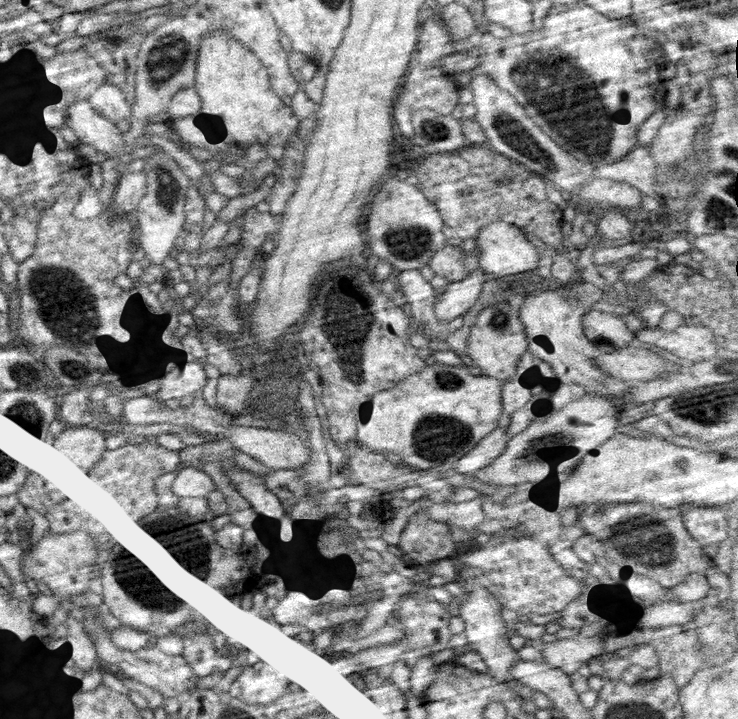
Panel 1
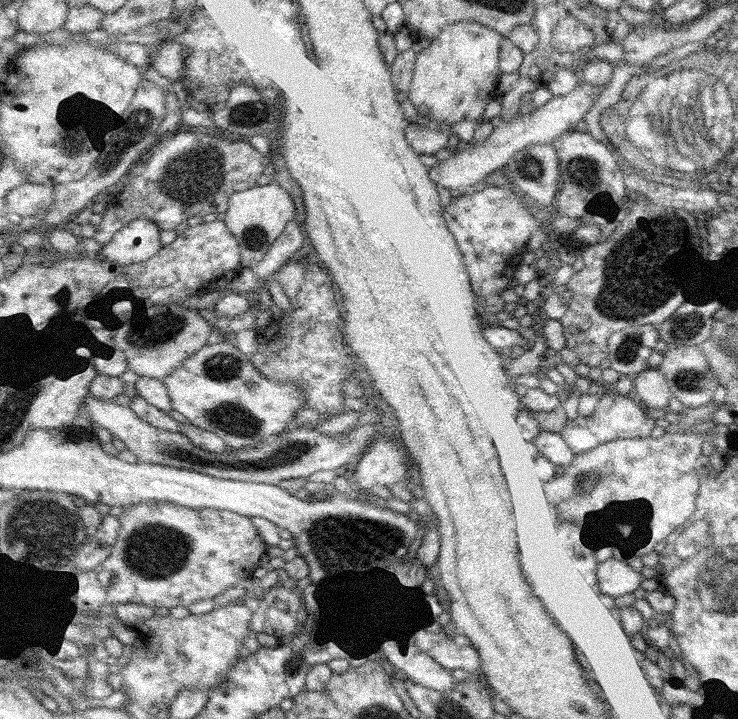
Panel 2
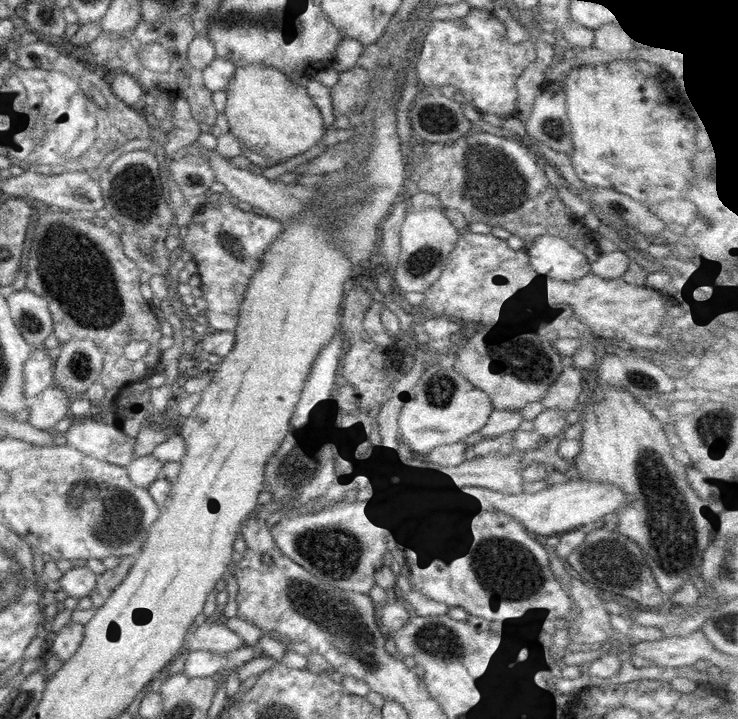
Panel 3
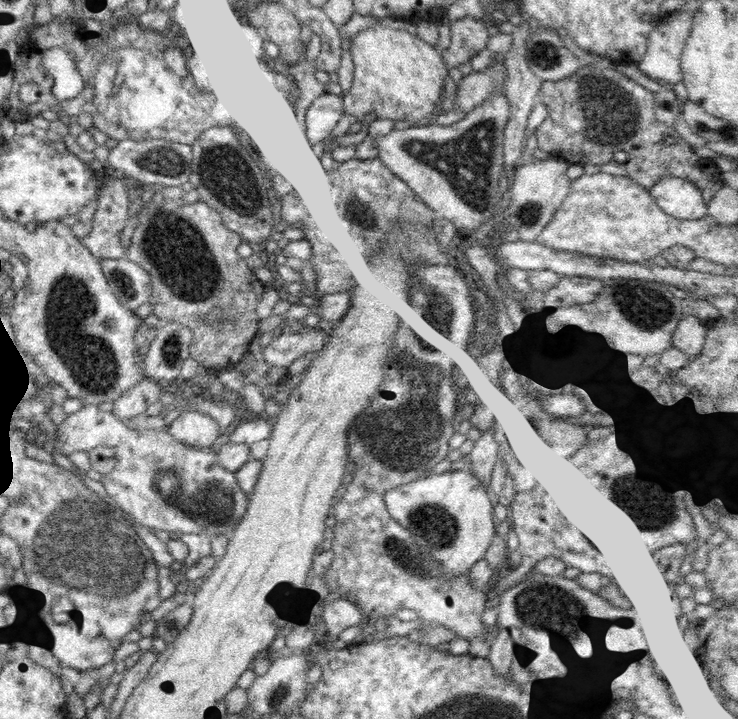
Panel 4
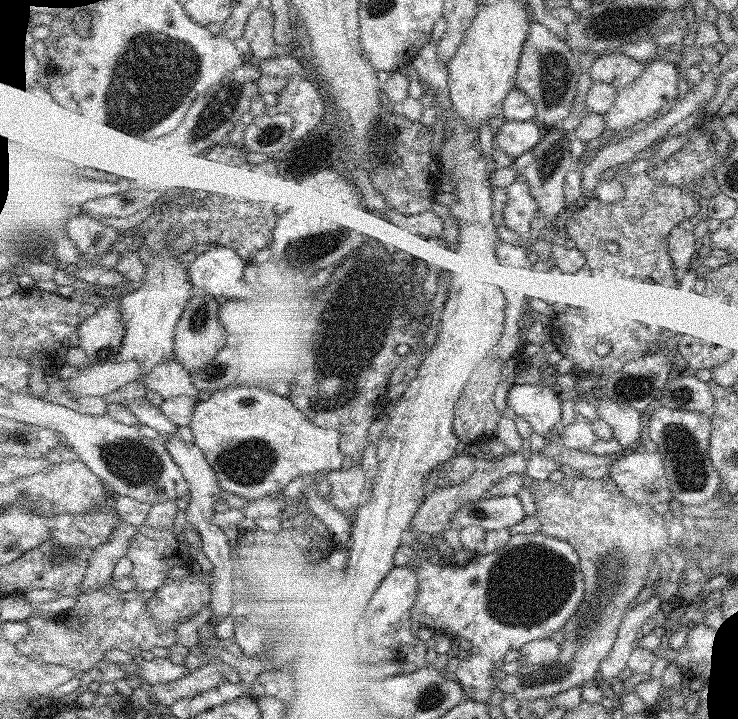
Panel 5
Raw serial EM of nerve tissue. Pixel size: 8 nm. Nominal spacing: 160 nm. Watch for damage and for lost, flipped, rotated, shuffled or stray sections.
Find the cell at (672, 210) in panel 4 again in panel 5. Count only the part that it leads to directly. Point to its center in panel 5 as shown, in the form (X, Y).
(220, 273)

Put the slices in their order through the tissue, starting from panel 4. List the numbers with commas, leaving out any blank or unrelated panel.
4, 3, 2, 1, 5

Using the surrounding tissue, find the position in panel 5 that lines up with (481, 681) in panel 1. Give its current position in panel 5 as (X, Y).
(215, 707)

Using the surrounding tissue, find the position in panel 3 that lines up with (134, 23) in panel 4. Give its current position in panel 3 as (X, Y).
(53, 50)

